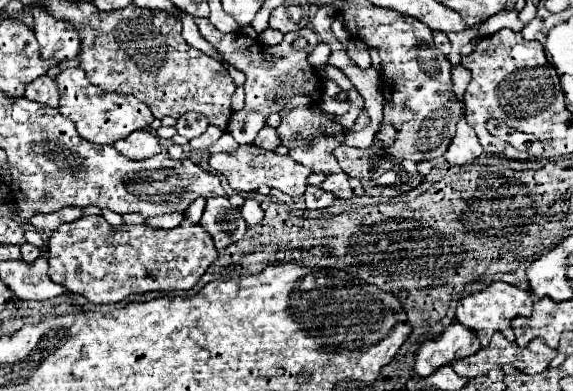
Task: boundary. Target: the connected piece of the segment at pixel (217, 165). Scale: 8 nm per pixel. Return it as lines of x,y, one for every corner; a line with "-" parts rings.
241,145
235,153
213,153
209,157
209,165
213,171
223,175
231,189
251,193
257,191
261,185
279,189
291,197
301,197
307,189
307,177
313,173
311,169
305,169
301,163
293,161
289,155
277,155
273,151
261,149
257,145

